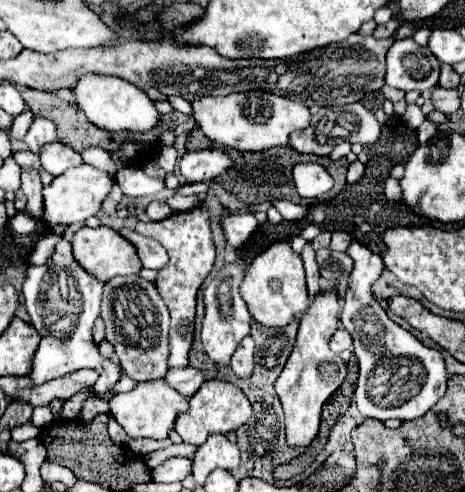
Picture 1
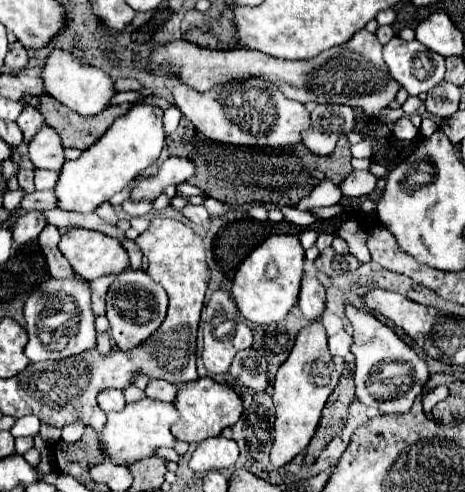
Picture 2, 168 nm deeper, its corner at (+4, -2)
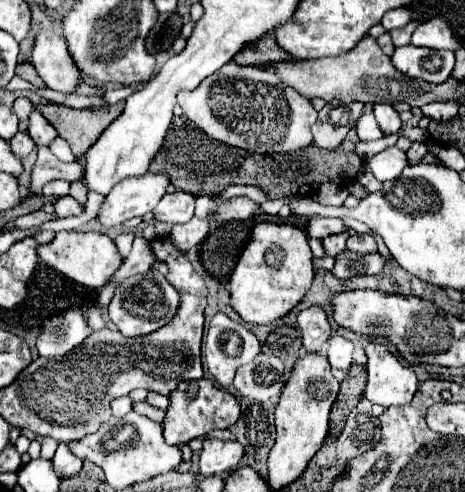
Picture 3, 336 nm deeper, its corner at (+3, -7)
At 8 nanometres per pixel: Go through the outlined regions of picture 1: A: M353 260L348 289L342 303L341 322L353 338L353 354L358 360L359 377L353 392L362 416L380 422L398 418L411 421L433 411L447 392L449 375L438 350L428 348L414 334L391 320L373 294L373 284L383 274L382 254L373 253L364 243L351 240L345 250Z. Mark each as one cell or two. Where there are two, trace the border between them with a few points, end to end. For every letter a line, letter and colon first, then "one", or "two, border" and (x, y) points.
A: one

